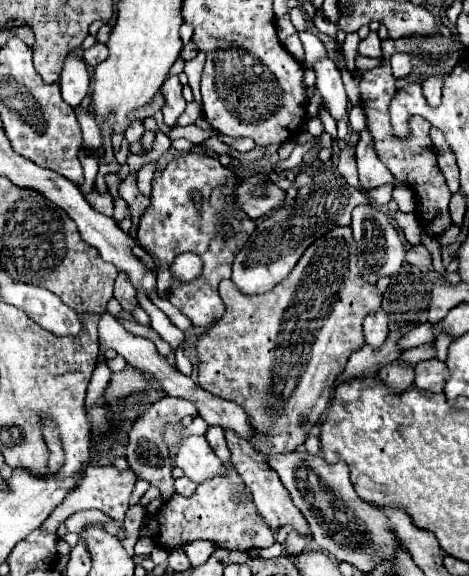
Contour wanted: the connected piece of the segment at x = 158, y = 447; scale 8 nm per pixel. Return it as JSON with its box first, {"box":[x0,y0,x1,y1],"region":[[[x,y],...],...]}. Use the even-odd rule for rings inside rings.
{"box":[127,396,197,498],"region":[[[165,396],[159,402],[155,402],[131,428],[129,432],[129,442],[127,442],[127,462],[129,468],[135,470],[135,474],[139,474],[139,478],[145,478],[151,486],[157,486],[165,498],[171,498],[171,494],[175,492],[173,488],[173,476],[171,476],[171,460],[169,460],[169,452],[167,452],[167,444],[163,440],[163,430],[167,424],[177,424],[179,420],[183,420],[185,416],[197,416],[195,404],[187,402],[183,398],[171,398]]]}

